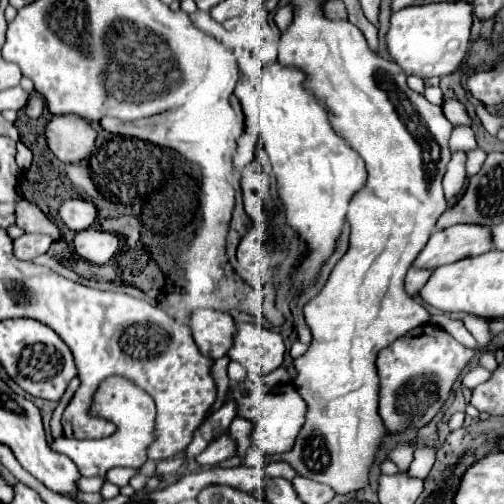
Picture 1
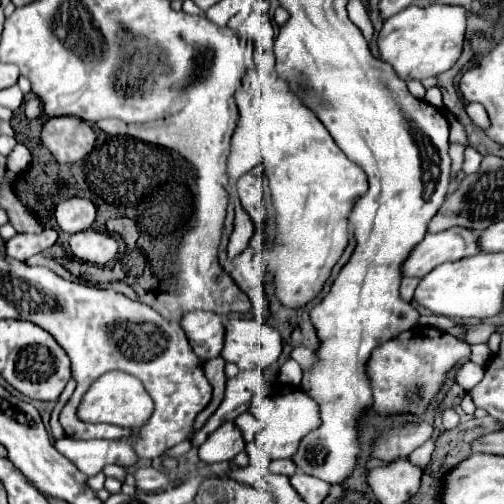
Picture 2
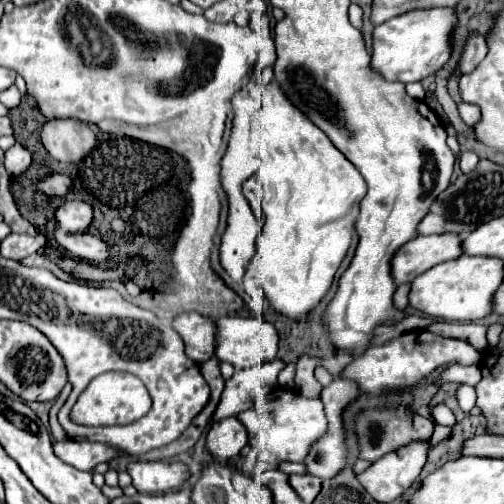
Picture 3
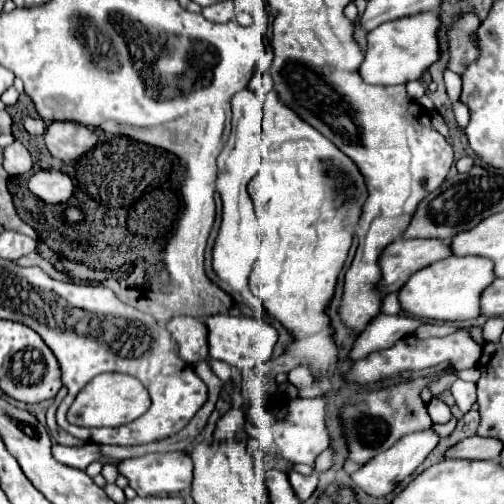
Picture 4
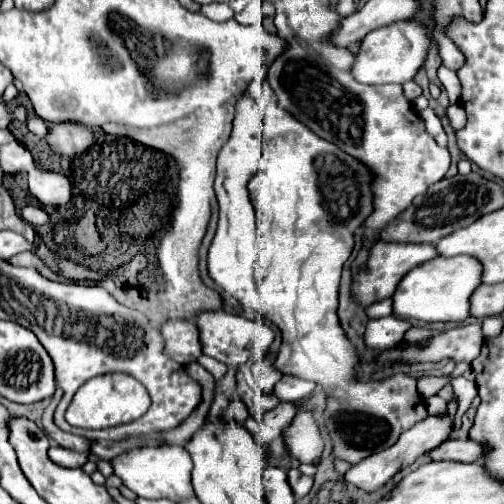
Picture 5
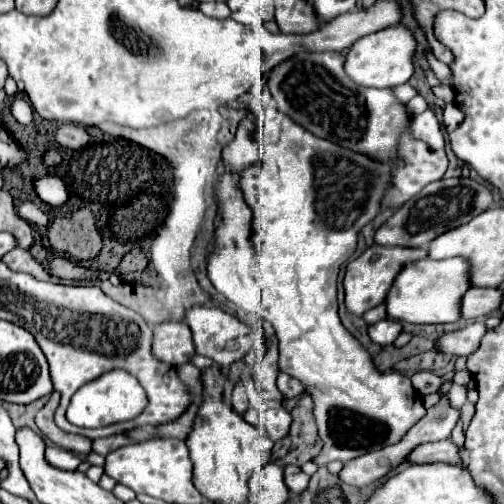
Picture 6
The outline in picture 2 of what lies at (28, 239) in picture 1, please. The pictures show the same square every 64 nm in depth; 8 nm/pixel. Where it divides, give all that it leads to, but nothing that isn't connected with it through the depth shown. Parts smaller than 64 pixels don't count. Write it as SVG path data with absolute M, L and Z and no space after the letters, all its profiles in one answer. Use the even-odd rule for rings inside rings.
M44 230L42 234L16 234L6 242L6 256L14 260L26 260L56 242L56 230Z

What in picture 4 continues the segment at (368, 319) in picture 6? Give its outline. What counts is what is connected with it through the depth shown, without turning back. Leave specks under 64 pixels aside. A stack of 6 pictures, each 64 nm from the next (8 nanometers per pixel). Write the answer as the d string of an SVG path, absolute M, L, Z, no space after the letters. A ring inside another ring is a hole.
M398 292L394 294L388 294L384 300L382 300L382 314L398 314L400 312L400 306L398 306Z

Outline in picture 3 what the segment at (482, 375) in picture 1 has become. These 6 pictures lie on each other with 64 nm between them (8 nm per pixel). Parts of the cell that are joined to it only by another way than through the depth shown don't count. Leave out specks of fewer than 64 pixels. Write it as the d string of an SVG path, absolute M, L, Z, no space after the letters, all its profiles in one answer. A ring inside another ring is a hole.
M452 364L448 366L440 378L434 378L434 384L442 384L445 382L456 382L456 384L470 384L476 386L480 382L480 368L478 364L474 366L460 366L460 364Z

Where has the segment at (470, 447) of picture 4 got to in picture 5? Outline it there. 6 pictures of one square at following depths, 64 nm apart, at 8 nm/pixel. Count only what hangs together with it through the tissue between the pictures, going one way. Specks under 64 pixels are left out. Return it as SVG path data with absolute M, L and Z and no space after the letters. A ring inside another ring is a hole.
M446 440L438 444L436 448L428 450L426 456L436 462L436 460L452 460L452 462L478 462L482 460L484 446L472 442L472 440Z

